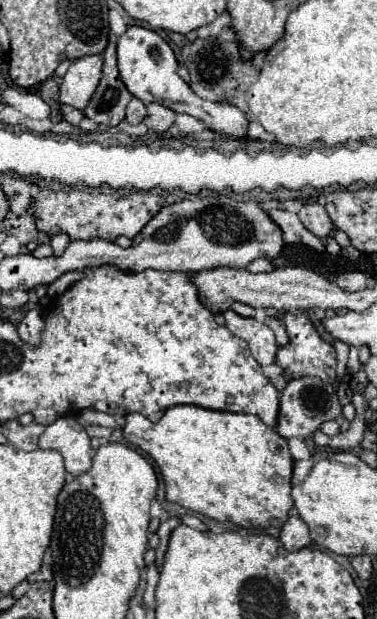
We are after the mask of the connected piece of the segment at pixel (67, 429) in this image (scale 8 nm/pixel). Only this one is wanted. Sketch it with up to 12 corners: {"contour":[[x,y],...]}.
{"contour":[[59,417],[39,437],[71,475],[91,467],[91,441],[73,417]]}

